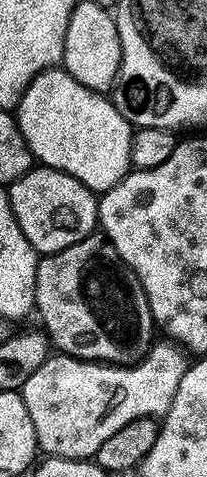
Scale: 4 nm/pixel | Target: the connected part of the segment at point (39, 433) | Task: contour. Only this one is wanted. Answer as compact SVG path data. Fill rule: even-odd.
M172 340L154 341L149 351L146 352L145 357L140 358L138 362L134 362L131 366L115 366L108 362L88 362L82 358L73 358L69 354L54 353L29 377L27 384L23 384L20 388L23 404L27 404L27 413L31 416L31 424L35 428L35 440L37 441L38 451L50 458L93 460L96 453L99 452L100 445L105 440L110 439L119 429L126 427L127 424L131 424L132 421L139 420L140 418L154 418L157 420L164 416L171 408L171 400L175 400L175 391L179 389L179 380L183 380L183 372L189 365L191 365L191 362L187 357L186 351Z

